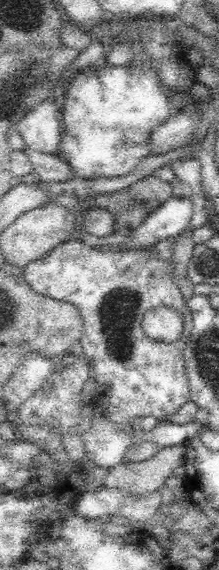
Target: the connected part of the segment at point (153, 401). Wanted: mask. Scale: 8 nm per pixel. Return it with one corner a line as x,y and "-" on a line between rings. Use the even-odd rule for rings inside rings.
72,238
62,244
59,244
57,247
54,247
46,256
35,260
34,262
30,262
24,267
24,271
22,276
24,280
36,291
43,295
48,295
50,298
54,298
56,300
62,300
73,304
79,311
80,316
83,320
83,333
81,336
81,346
82,354
88,360
90,365
89,370
89,378
87,380
86,386
90,386
92,390
95,391
95,402
101,406
101,409
108,415
110,420
114,421
114,424
118,425
120,430
124,432
129,432
129,434
137,435
132,427
134,424
134,420
136,418
144,418
144,416
155,416
159,421
162,421
164,418
168,418
168,416
172,416
174,412
178,412
182,405
186,404
186,402
190,401
190,385
189,379
187,378
187,374
185,373
186,364
183,358
183,350
188,342
188,336
191,334
192,326
193,326
193,318
190,309
188,308
187,301
184,299
182,292
178,286
177,281
173,278
174,274
172,274
174,270
172,270
172,262
171,259
163,260
158,259
156,253
154,253
153,248
148,248
148,250
120,250
120,251
109,251
103,252
100,250
96,250
95,247
90,247
81,241
80,239
-
158,306
166,306
166,307
174,307
180,312
182,312
182,316
184,319
183,332
180,335
178,340
175,340
174,343
165,343
162,341
155,341
151,338
148,338
145,335
145,332
142,330
141,322
143,319
143,314
147,310
151,308
158,308

